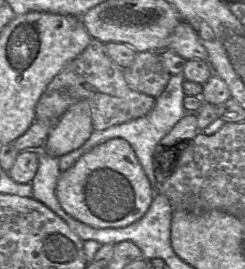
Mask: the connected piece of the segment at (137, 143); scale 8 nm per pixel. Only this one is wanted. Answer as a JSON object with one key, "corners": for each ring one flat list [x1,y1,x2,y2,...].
{"corners":[[183,73,174,75,170,78,165,90,160,96,155,98,155,105,153,109,143,117,125,122,119,125,111,126,105,130,93,130,90,138,77,150,65,154,59,158,59,169,61,173,72,167,77,160,88,153,91,149,113,138,125,139,133,148,139,163,141,164,150,184,157,193,158,183,154,175,153,156,156,147,160,140,167,135,171,129,179,122,179,120,186,114,183,106,185,94,183,92,183,82,185,78]]}

